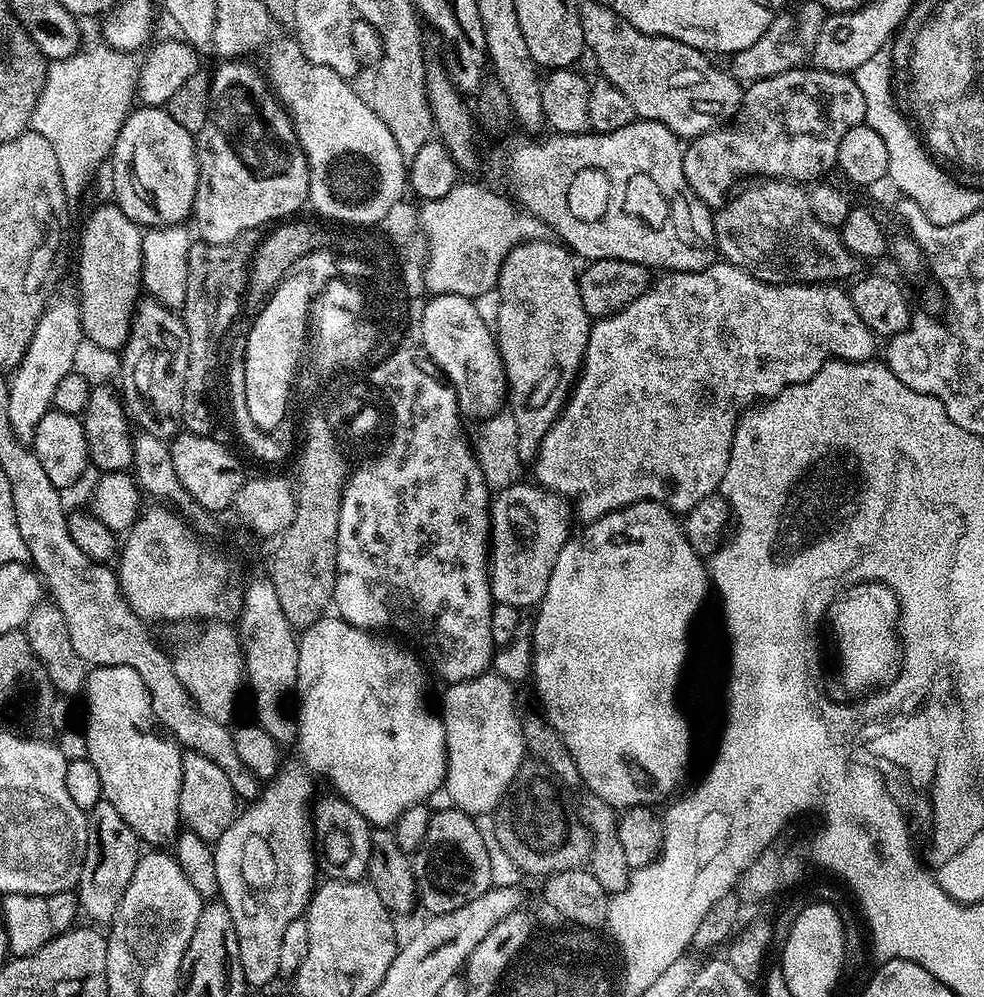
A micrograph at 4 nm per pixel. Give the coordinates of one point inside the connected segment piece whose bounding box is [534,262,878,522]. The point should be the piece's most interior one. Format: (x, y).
(665, 379)

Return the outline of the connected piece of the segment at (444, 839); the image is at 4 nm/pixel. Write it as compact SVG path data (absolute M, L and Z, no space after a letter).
M457 807L431 813L429 828L411 862L419 903L425 904L432 914L458 910L493 887L489 855L476 821Z

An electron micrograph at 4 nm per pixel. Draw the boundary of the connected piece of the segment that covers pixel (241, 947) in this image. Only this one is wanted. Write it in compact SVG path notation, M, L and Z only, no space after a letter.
M281 767L276 775L259 789L259 795L233 820L231 826L214 844L214 870L218 874L219 899L230 910L236 927L238 950L245 977L249 981L264 980L271 968L277 967L282 934L290 922L305 915L309 897L317 883L318 865L314 851L314 824L308 821L312 784L296 768Z

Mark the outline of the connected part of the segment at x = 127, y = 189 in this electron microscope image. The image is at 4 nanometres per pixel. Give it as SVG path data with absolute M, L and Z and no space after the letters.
M140 106L128 113L112 147L114 202L135 224L153 223L152 208L161 225L183 225L192 215L200 167L196 165L194 136L174 122L167 107Z

